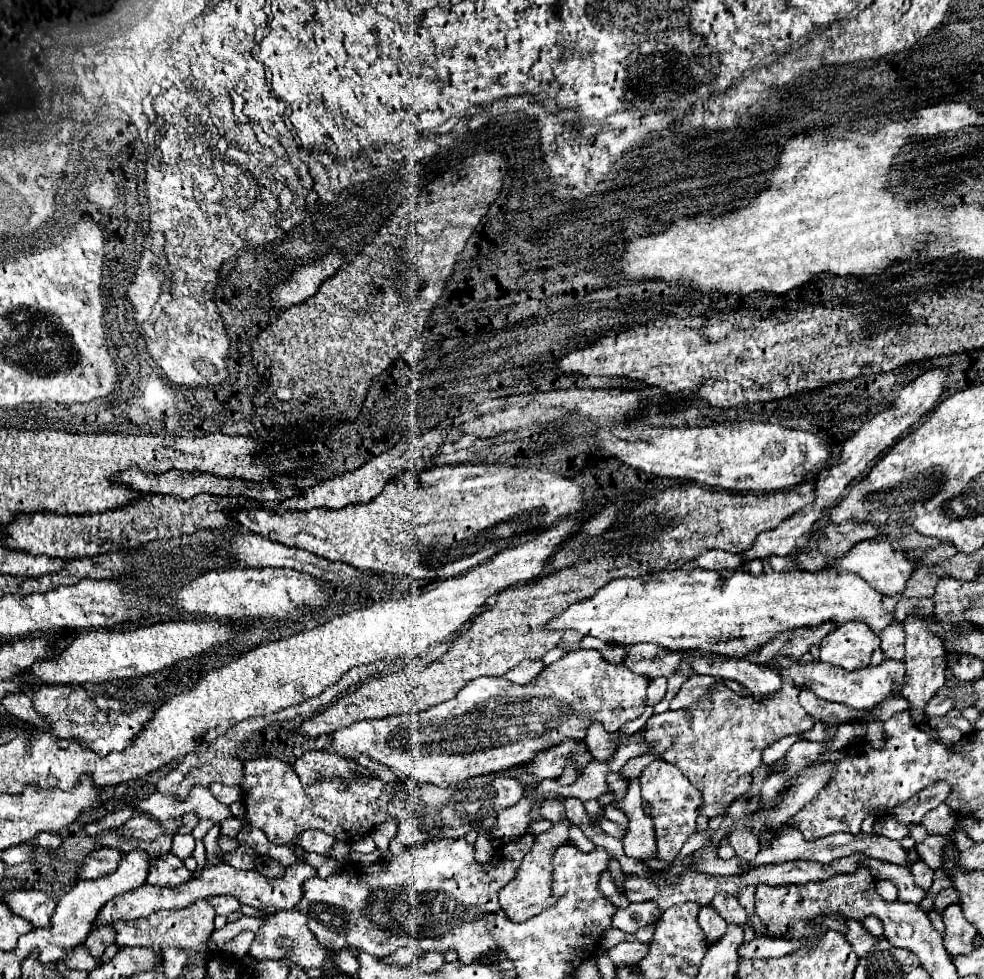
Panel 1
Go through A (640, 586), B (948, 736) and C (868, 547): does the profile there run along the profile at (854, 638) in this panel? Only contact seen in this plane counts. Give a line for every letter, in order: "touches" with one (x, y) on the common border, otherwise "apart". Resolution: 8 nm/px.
A: touches (860, 621)
B: apart
C: apart

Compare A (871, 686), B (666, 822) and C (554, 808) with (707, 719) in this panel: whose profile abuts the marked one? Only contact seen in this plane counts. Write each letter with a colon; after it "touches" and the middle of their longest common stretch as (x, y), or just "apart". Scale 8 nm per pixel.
A: touches (792, 684)
B: touches (688, 779)
C: apart

